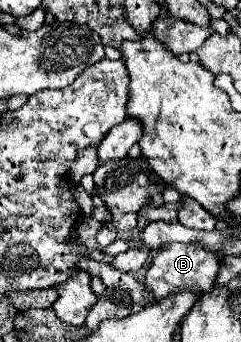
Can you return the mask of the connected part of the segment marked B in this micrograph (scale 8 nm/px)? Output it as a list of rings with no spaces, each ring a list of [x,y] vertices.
[[[165,243],[151,261],[151,267],[145,275],[145,283],[153,289],[155,299],[163,299],[179,289],[197,289],[199,293],[209,291],[215,285],[219,271],[219,259],[203,243]]]

